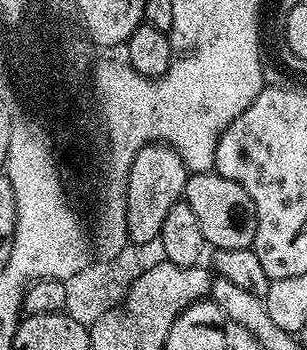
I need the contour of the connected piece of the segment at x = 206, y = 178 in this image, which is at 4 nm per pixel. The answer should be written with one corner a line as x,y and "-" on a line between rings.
214,170
188,174
182,202
193,209
193,217
197,217
204,244
211,246
212,243
215,249
254,248
257,209
253,205
253,197
249,197
249,193
245,193
237,181
229,181
229,177
221,177

